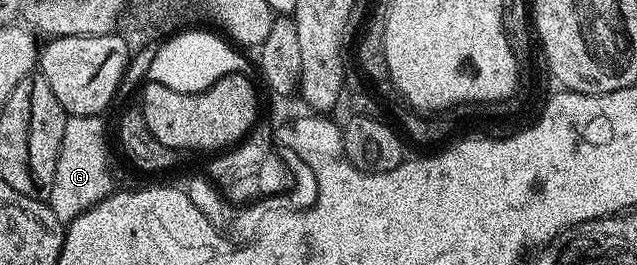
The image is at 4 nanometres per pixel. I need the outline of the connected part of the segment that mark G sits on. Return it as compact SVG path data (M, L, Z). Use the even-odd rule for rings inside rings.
M70 115L61 140L61 152L57 156L57 172L53 180L53 192L49 199L52 212L57 220L70 224L74 218L92 210L102 198L112 193L111 162L107 159L107 138L105 124L100 115L87 117Z

